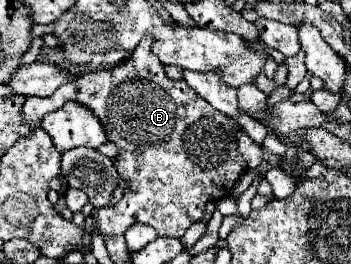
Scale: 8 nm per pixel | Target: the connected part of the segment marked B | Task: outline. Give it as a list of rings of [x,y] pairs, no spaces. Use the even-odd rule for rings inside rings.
[[[146,34],[146,38],[130,56],[130,60],[114,68],[86,72],[62,84],[52,96],[28,96],[22,106],[22,124],[34,128],[34,122],[40,122],[46,114],[62,108],[66,100],[78,102],[90,108],[90,112],[94,112],[108,140],[116,144],[118,156],[114,158],[114,168],[118,172],[118,178],[126,182],[126,190],[120,204],[116,204],[114,208],[98,210],[98,230],[102,236],[124,234],[126,220],[136,220],[142,224],[150,224],[158,232],[158,236],[182,238],[190,224],[202,220],[206,204],[210,200],[220,200],[222,196],[226,196],[234,188],[240,174],[246,170],[246,160],[238,152],[236,142],[240,130],[238,122],[234,126],[234,120],[230,116],[214,110],[206,100],[202,100],[202,96],[198,96],[186,84],[186,80],[168,78],[164,72],[164,64],[152,54],[152,42],[154,36]]]

